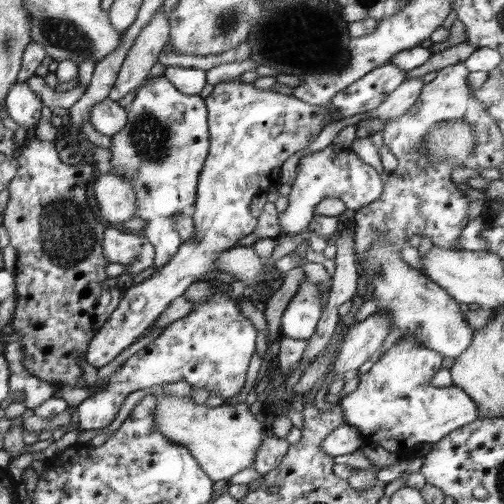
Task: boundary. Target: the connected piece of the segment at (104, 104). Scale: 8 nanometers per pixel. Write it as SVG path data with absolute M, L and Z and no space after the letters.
M110 97L97 102L92 107L90 116L92 126L106 136L118 134L127 123L126 110L118 102L110 100Z

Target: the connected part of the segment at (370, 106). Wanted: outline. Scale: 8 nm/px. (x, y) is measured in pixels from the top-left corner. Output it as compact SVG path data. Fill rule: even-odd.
M388 62L341 90L333 97L331 104L343 118L378 109L388 94L403 84L405 78L407 72L402 67Z

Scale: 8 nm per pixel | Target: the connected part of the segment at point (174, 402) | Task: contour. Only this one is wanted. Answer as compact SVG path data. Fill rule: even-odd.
M158 392L155 418L160 430L175 443L184 445L199 461L212 482L229 480L244 468L254 467L264 441L260 422L249 411L250 401L208 407L192 403L188 397L169 397Z

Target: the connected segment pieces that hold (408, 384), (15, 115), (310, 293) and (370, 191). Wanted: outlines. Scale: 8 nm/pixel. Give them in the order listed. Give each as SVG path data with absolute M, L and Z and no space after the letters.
M404 335L376 360L369 372L359 376L360 382L354 392L340 398L338 404L343 408L346 424L355 426L363 438L372 444L380 444L388 452L398 454L400 458L408 460L416 457L422 444L427 442L436 444L453 430L458 430L461 426L478 419L476 403L460 387L452 384L444 388L430 386L432 377L440 371L440 368L442 356L439 352L426 347L413 336Z
M19 80L11 86L4 102L7 115L27 130L37 126L42 106L42 101L30 90L26 81Z
M307 277L302 280L281 318L282 336L305 341L311 337L323 314L321 295L318 284Z
M329 145L325 149L301 156L297 164L297 175L288 195L286 210L278 213L280 235L274 237L274 244L284 235L295 238L306 232L307 226L316 215L316 208L325 198L339 198L350 210L360 210L382 196L382 178L369 164L362 162L356 154L354 158L338 158L342 149Z

